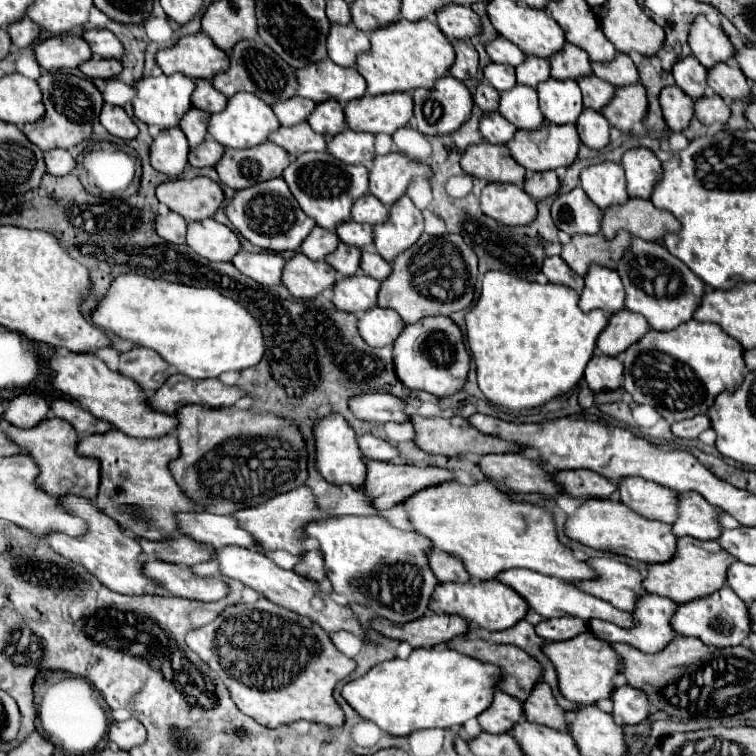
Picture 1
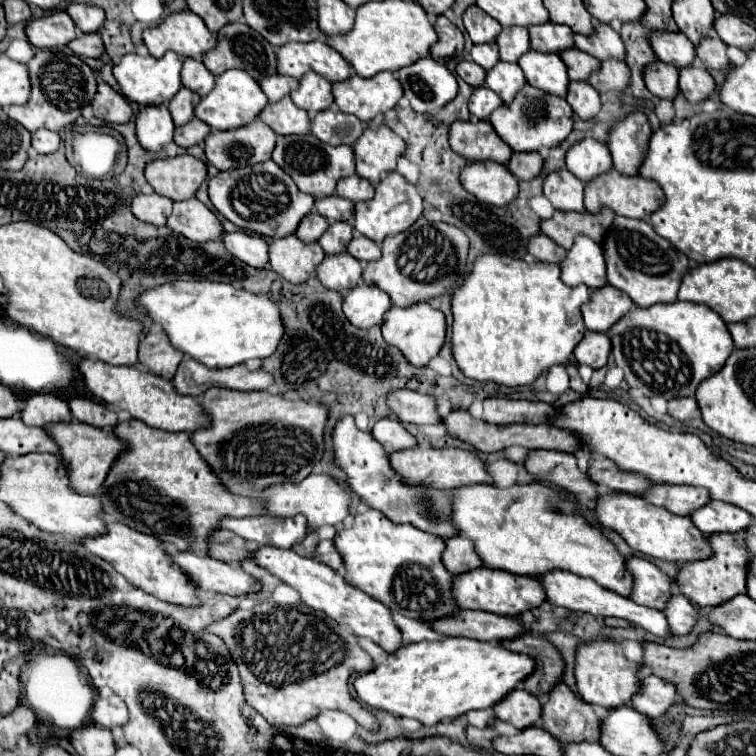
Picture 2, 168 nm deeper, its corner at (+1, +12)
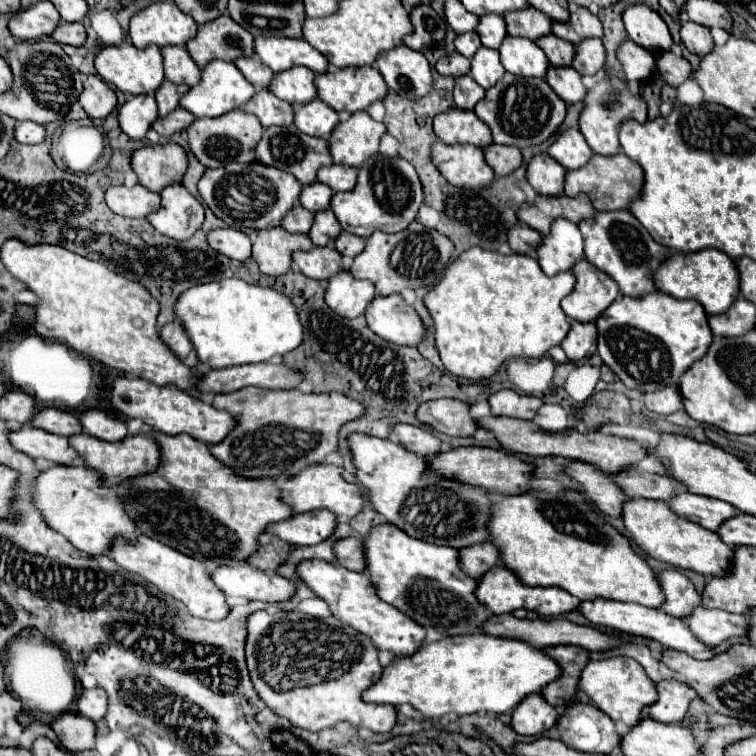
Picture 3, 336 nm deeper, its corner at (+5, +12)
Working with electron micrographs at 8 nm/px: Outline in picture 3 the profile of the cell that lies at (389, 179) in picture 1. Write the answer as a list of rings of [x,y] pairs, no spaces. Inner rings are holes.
[[[368,112],[350,114],[350,118],[342,120],[328,138],[334,162],[360,170],[360,164],[364,164],[368,156],[378,154],[380,138],[384,134],[384,124],[372,120]]]

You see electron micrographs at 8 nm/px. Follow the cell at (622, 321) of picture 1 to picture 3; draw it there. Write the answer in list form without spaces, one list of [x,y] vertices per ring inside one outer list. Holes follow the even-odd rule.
[[[580,260],[574,266],[574,274],[576,286],[574,292],[562,300],[562,310],[576,322],[594,322],[600,312],[618,298],[618,284],[588,260]]]

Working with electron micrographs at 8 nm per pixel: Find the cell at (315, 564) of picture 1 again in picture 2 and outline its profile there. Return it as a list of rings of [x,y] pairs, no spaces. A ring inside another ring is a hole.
[[[322,540],[318,544],[318,548],[316,548],[314,558],[320,560],[320,562],[324,562],[324,564],[328,564],[334,570],[344,570],[344,560],[342,560],[340,552],[336,550],[334,540]]]

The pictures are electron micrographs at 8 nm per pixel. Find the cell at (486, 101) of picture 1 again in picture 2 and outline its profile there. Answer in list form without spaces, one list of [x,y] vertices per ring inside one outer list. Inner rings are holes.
[[[462,60],[462,62],[456,64],[456,74],[458,74],[462,80],[466,80],[472,88],[478,88],[478,86],[484,84],[484,72],[486,72],[486,70],[480,68],[480,66],[476,66],[474,62]]]

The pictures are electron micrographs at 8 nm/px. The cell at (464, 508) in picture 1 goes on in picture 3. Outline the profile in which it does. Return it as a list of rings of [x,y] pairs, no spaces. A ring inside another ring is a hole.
[[[528,490],[516,496],[496,498],[490,506],[486,528],[490,542],[500,552],[500,564],[528,586],[558,586],[578,600],[600,596],[652,608],[660,608],[664,602],[664,594],[646,560],[576,490],[566,490],[566,494]]]

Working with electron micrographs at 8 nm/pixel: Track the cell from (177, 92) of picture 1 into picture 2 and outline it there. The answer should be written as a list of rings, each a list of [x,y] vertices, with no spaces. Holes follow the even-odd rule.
[[[166,52],[162,58],[152,56],[140,56],[140,54],[124,54],[118,64],[114,64],[112,74],[120,84],[120,92],[128,98],[138,102],[140,106],[152,106],[152,104],[168,104],[170,98],[182,88],[180,80],[182,60],[176,52]]]

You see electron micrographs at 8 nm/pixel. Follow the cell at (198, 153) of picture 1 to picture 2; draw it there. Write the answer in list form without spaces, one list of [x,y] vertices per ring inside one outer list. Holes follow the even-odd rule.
[[[192,118],[184,126],[176,126],[176,130],[174,130],[174,142],[178,146],[184,146],[184,148],[194,146],[194,144],[202,144],[204,138],[208,136],[208,132],[210,132],[208,124],[204,124],[202,120]]]

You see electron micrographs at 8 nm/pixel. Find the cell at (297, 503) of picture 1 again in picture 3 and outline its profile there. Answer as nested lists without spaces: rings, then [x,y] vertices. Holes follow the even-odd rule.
[[[314,464],[306,470],[302,470],[300,474],[288,478],[286,482],[280,484],[280,500],[284,504],[288,504],[294,514],[310,512],[316,508],[326,508],[326,510],[334,512],[338,518],[340,516],[354,518],[362,510],[362,504],[364,504],[360,488],[356,484],[346,482],[340,476],[340,468],[334,464]]]

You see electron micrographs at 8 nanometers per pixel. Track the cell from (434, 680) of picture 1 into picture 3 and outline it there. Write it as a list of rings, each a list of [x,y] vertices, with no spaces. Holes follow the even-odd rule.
[[[486,634],[448,636],[422,644],[412,656],[396,658],[384,666],[376,684],[362,692],[364,702],[374,704],[412,704],[424,718],[442,718],[446,714],[510,712],[524,696],[540,692],[548,682],[560,676],[560,668],[542,650],[520,640],[494,638]]]

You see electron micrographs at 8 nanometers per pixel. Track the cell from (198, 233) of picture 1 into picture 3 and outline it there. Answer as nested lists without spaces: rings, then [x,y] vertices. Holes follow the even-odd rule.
[[[172,184],[160,192],[162,206],[150,214],[150,224],[164,236],[174,240],[188,240],[194,236],[204,222],[202,204],[186,192],[182,184]]]

